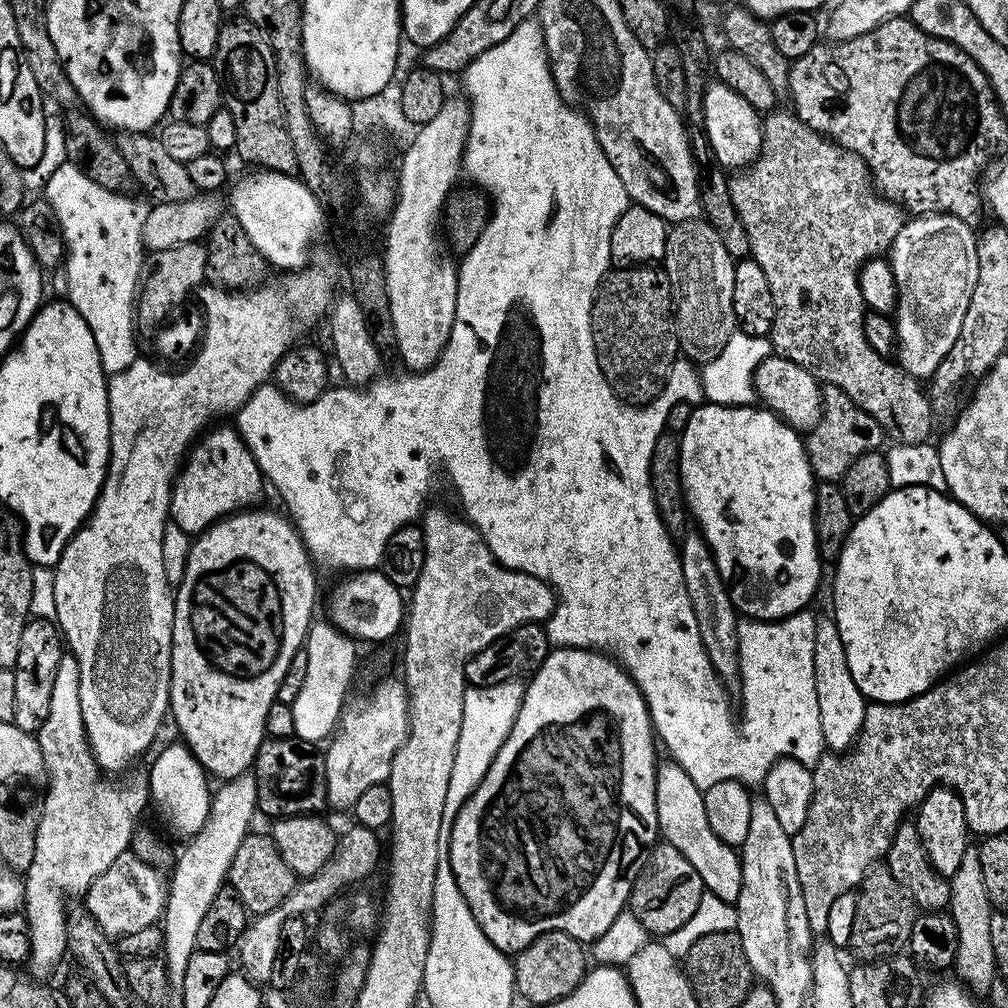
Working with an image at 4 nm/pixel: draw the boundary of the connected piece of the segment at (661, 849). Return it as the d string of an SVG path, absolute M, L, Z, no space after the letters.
M660 842L652 849L644 871L636 877L636 885L628 896L627 907L649 937L663 938L685 926L694 917L705 891L702 878L698 878L698 870L694 870L694 866L690 866L686 857L678 854L672 844Z

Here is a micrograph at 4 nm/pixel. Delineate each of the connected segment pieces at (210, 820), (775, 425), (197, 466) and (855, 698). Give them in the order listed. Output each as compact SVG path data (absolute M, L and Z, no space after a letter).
M255 775L233 776L221 784L224 785L213 791L212 805L202 830L198 830L198 834L191 837L185 843L188 845L181 850L167 887L168 898L162 917L162 963L166 969L169 989L172 990L179 990L186 978L186 966L198 951L198 926L206 910L210 910L210 902L214 902L216 895L225 887L230 862L234 854L238 854L238 846L242 846L242 842L250 835L251 828L248 827L252 824L252 815L258 812Z
M704 402L693 407L690 422L686 422L679 437L680 480L683 484L684 499L691 519L697 520L699 531L712 551L728 596L741 617L760 621L781 621L787 616L805 611L809 607L812 595L820 584L820 551L816 548L816 484L814 473L808 461L808 450L801 433L785 424L775 412L769 412L763 406L731 407L724 402Z
M235 427L215 428L197 439L186 459L179 465L176 479L172 481L172 501L168 515L171 523L189 534L199 534L209 524L215 524L237 510L248 510L259 505L256 503L260 500L260 491L266 488L264 475L260 473L256 459L240 439Z
M820 618L816 621L813 666L818 718L821 719L824 742L833 753L840 754L852 747L856 735L860 733L866 701L858 686L854 686L854 678L850 678L850 662L846 662L846 646L842 646L842 638L838 634L835 619Z

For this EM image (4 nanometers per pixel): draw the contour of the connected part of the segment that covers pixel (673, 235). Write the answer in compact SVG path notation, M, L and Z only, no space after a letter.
M704 218L673 224L668 229L662 267L673 268L678 281L674 313L677 334L684 336L681 347L691 357L716 355L738 328L732 297L734 259L724 248L722 238Z

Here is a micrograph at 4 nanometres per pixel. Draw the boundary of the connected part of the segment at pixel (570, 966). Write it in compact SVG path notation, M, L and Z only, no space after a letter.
M554 931L534 938L530 946L515 953L514 967L517 993L521 997L524 995L532 1004L550 1006L566 998L582 983L585 972L589 971L590 960L586 955L585 945L581 941L565 932Z

